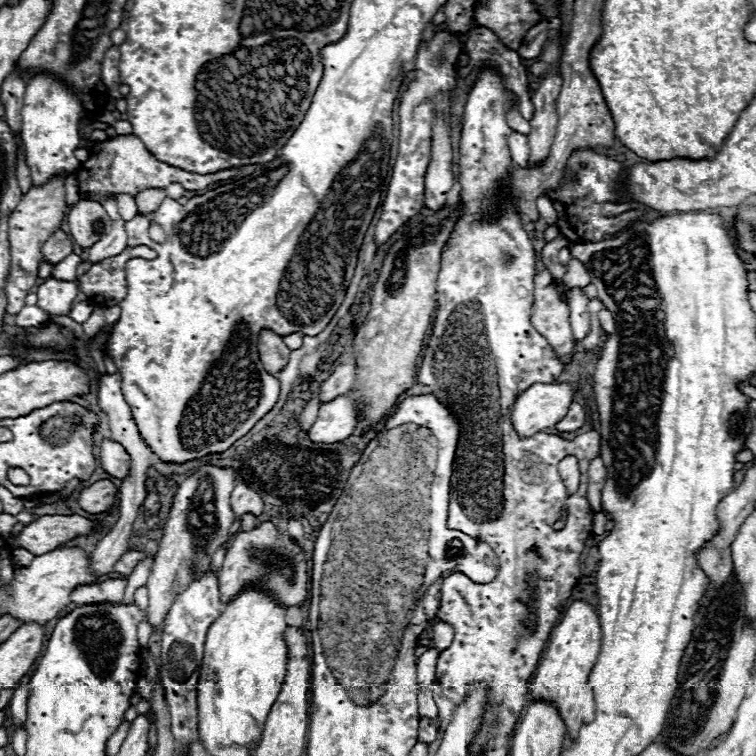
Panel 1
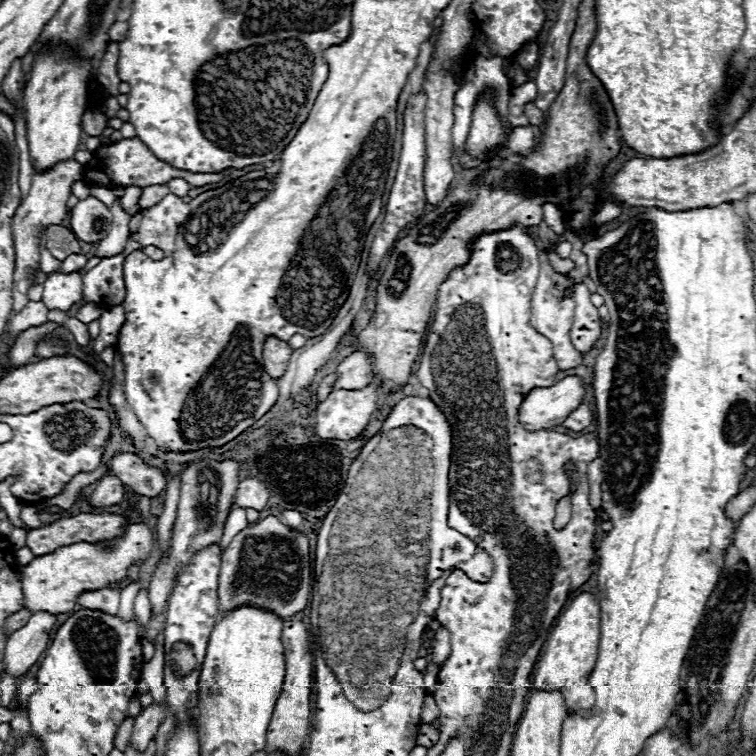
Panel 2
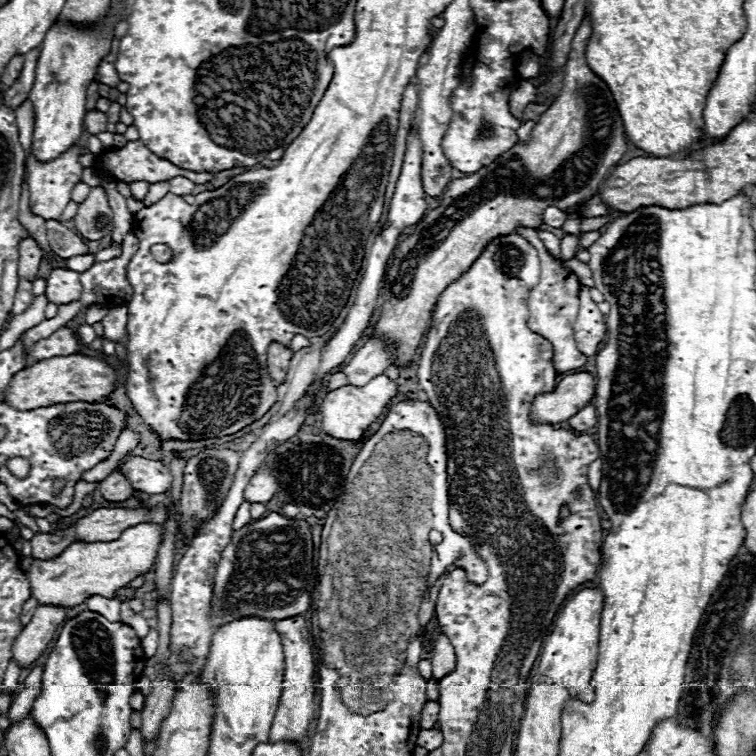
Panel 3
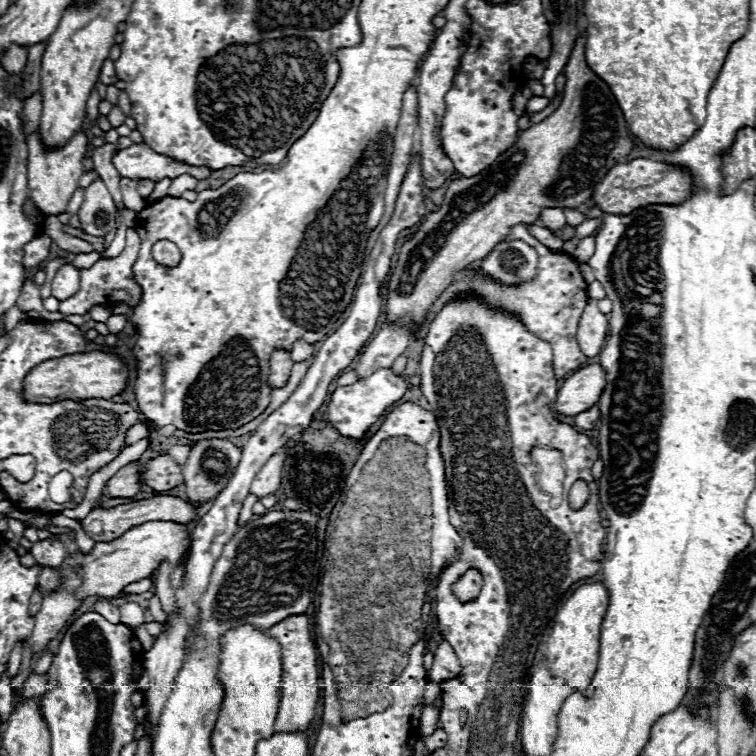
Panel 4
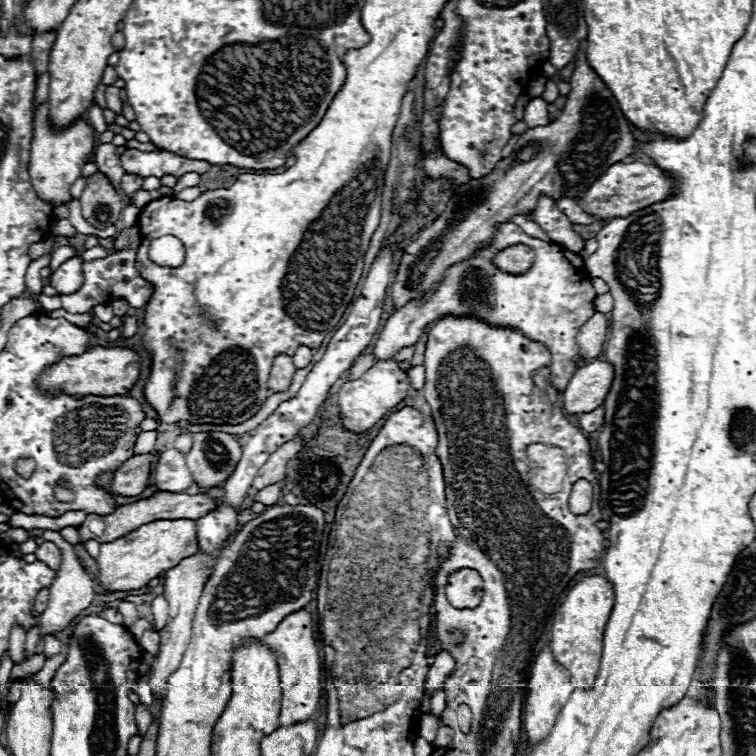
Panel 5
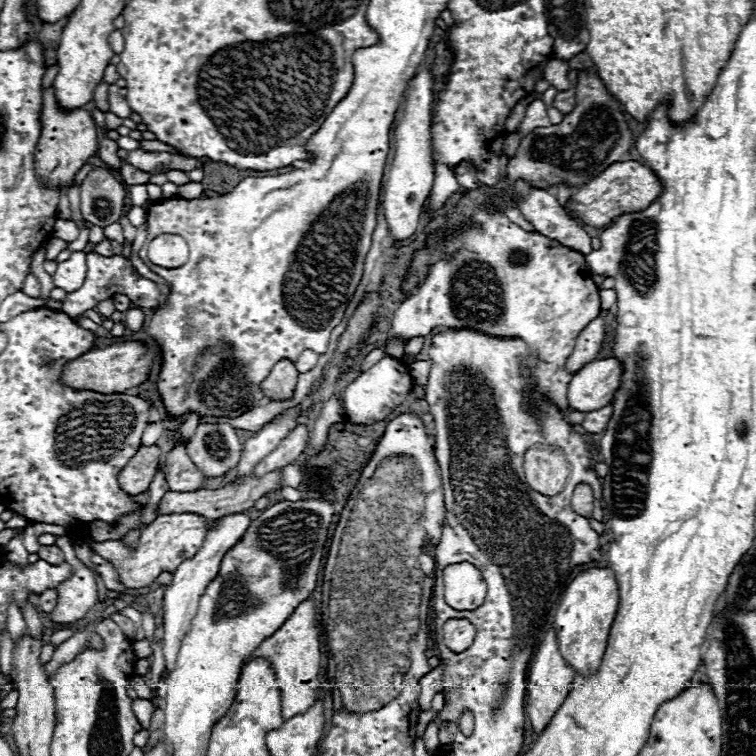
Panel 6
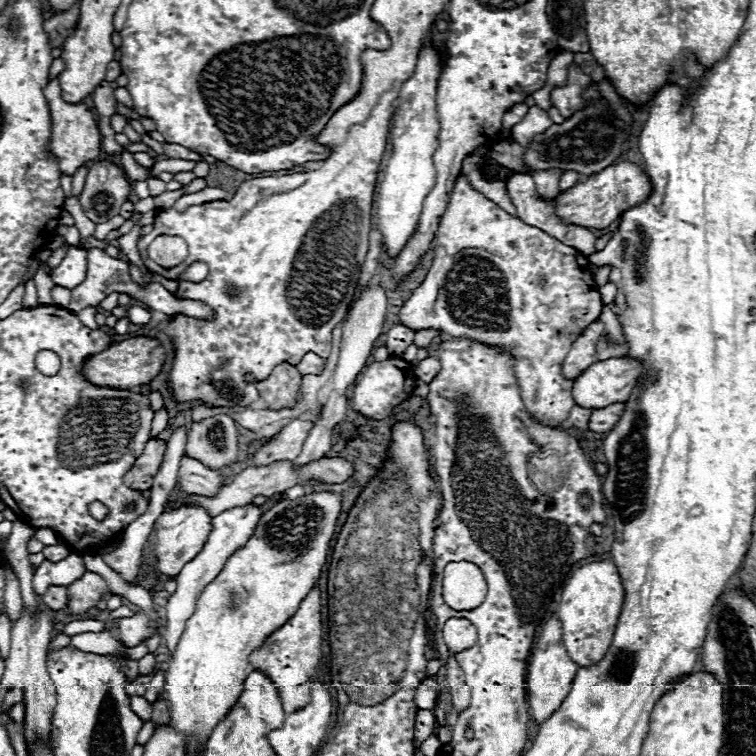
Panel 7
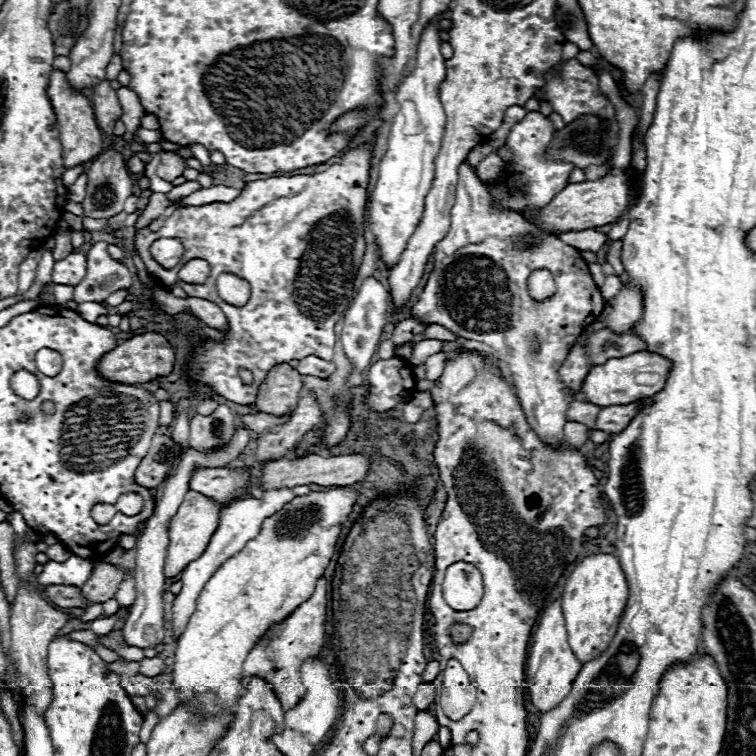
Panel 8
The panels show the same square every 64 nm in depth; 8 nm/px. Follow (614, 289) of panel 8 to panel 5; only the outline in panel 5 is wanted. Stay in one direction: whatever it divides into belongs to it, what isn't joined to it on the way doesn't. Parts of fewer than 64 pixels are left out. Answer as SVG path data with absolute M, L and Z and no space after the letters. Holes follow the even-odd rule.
M606 292L606 294L598 296L598 298L594 300L594 304L596 304L596 310L598 310L598 312L606 314L606 312L610 312L610 310L612 310L612 306L614 306L614 298L612 298L612 294L610 294L610 292Z

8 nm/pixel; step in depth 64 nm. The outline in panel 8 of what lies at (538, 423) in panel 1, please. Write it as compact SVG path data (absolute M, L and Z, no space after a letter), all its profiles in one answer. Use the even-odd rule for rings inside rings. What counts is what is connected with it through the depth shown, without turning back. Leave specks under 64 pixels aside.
M646 350L628 354L624 358L610 358L606 364L590 370L582 384L580 398L598 406L614 406L614 402L634 402L644 396L654 396L656 392L664 390L670 368L672 362L668 358Z

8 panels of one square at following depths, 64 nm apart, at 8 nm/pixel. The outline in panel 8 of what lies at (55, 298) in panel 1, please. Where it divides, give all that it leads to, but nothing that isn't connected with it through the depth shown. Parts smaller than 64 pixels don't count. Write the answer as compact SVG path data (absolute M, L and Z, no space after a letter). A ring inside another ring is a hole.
M72 252L66 258L54 262L54 270L52 270L54 284L76 286L84 276L86 276L86 256L80 252Z

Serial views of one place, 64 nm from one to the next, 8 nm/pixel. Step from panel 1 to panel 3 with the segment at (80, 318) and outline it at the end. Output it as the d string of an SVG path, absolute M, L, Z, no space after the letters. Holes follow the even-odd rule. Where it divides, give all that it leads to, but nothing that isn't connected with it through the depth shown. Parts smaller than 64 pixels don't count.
M90 306L88 310L86 310L86 324L94 324L94 322L102 322L102 318L106 316L106 308L102 308L102 306Z

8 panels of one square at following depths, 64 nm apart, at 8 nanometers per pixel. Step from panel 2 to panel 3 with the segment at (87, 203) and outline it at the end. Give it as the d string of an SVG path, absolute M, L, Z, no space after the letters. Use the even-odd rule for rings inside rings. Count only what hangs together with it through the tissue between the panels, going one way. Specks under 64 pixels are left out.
M102 186L90 188L88 198L78 204L78 214L74 218L76 228L88 240L100 240L110 236L114 230L114 212L108 202L108 194Z

